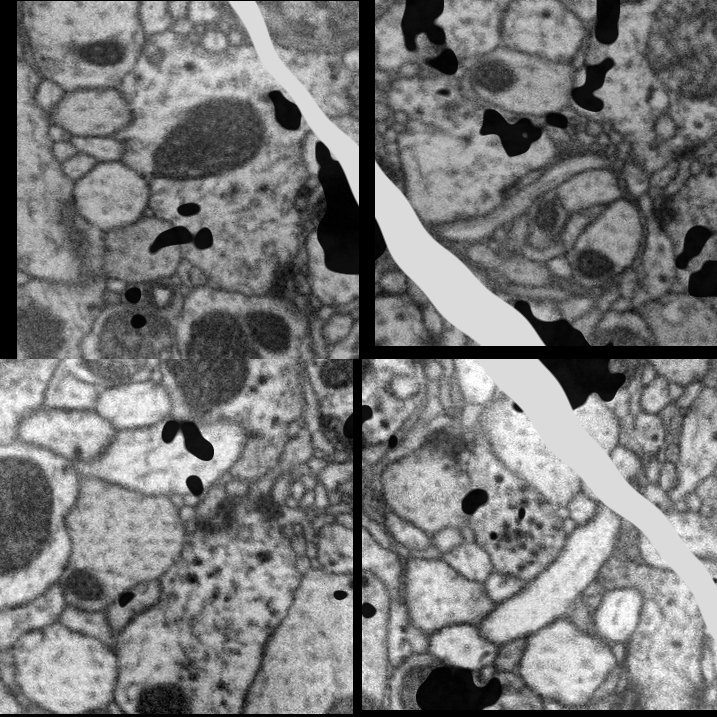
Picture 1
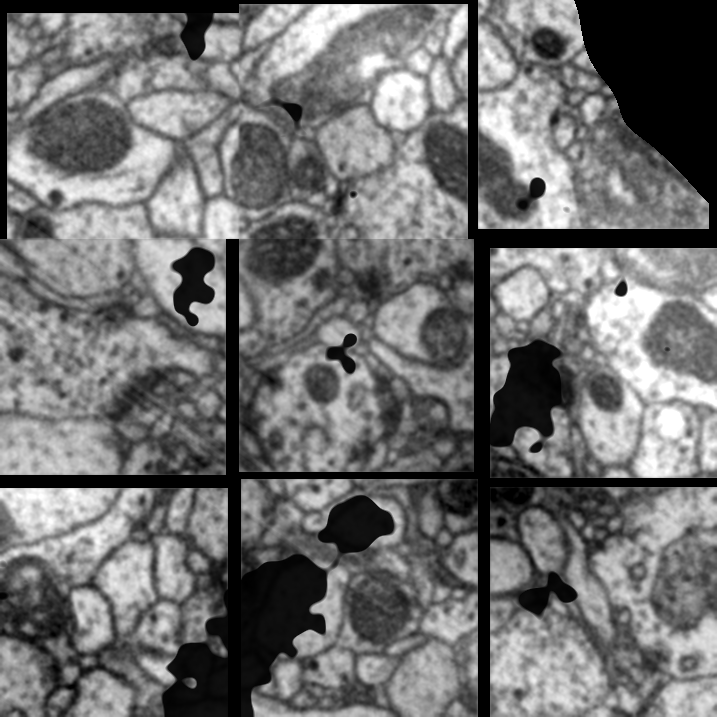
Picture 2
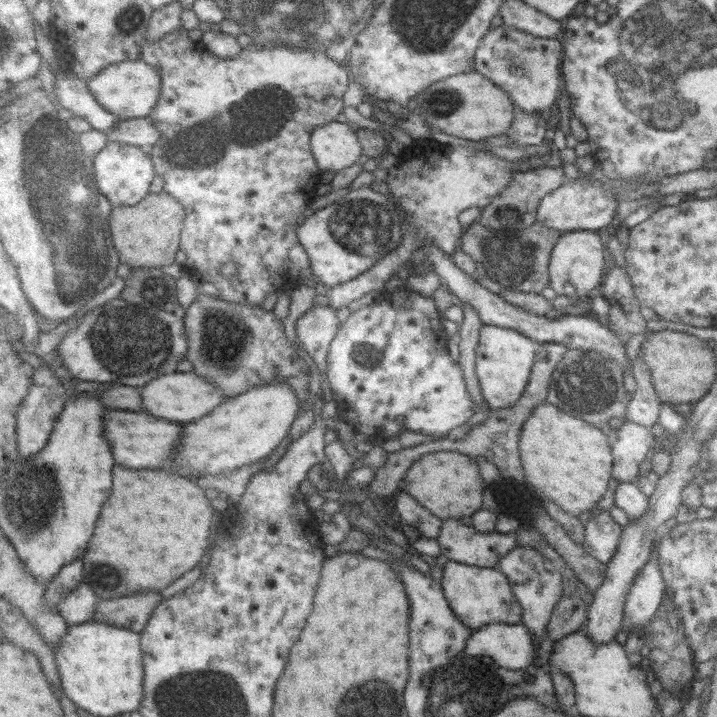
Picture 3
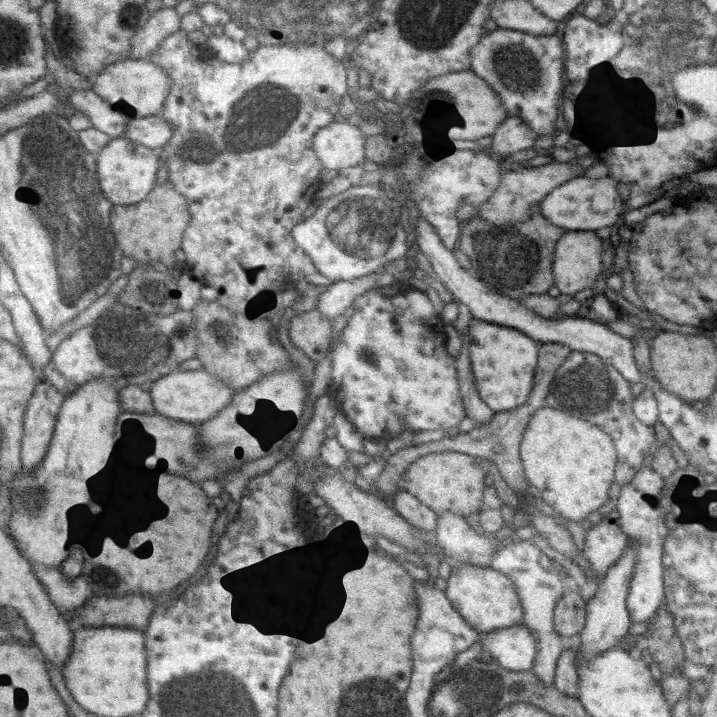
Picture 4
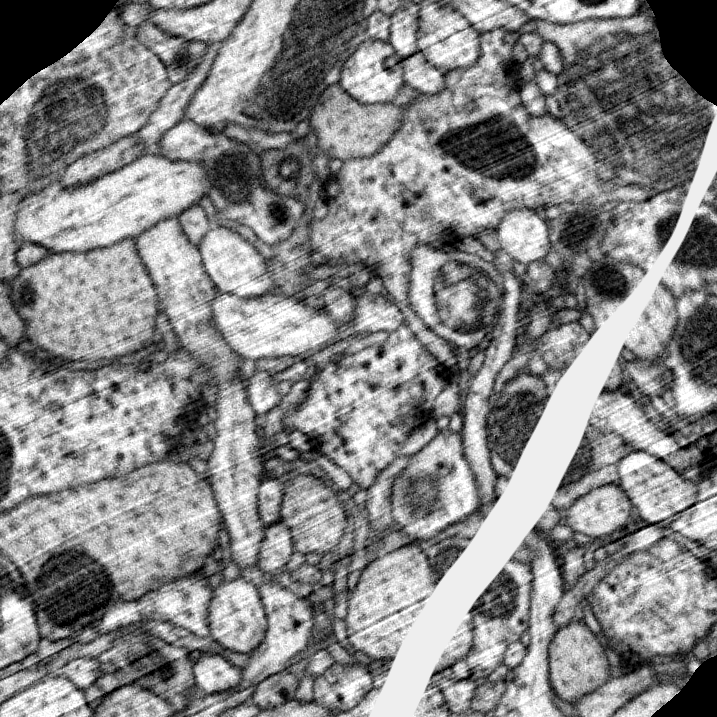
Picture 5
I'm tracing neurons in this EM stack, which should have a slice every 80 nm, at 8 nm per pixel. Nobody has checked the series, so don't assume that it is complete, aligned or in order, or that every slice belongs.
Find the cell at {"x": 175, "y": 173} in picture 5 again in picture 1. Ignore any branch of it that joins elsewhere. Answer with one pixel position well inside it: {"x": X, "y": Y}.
{"x": 14, "y": 500}

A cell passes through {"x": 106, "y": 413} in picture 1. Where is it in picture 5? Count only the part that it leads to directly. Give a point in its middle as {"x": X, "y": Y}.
{"x": 235, "y": 266}

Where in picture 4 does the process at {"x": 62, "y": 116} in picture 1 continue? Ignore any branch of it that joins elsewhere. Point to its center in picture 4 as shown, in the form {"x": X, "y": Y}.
{"x": 138, "y": 88}

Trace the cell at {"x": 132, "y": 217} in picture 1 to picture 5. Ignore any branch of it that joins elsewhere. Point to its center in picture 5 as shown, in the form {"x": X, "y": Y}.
{"x": 373, "y": 75}

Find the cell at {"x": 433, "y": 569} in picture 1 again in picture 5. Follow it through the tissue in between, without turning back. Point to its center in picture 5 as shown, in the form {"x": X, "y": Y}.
{"x": 237, "y": 620}

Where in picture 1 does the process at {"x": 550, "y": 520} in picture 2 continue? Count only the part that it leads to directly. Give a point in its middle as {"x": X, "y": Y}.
{"x": 589, "y": 189}

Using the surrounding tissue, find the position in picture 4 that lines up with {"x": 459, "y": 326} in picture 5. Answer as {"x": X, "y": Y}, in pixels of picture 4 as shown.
{"x": 384, "y": 248}

